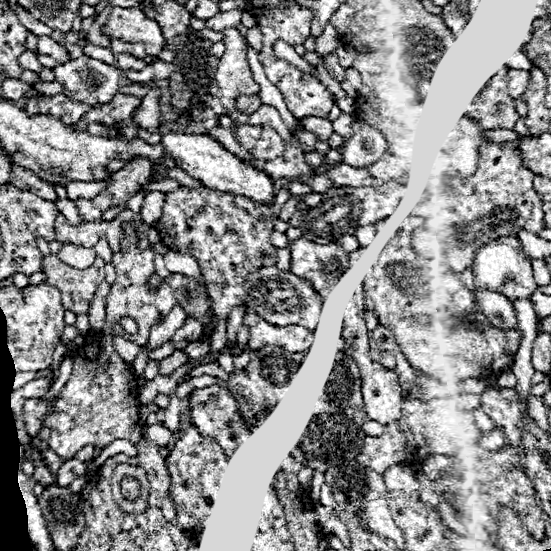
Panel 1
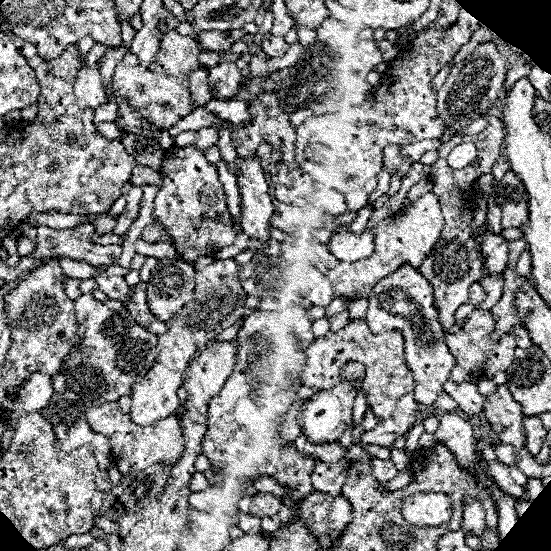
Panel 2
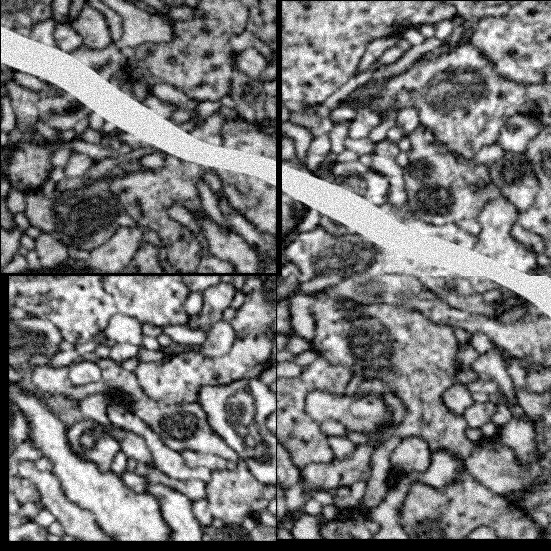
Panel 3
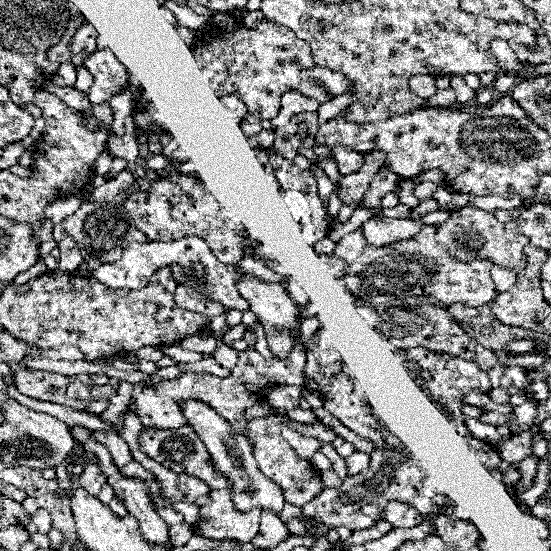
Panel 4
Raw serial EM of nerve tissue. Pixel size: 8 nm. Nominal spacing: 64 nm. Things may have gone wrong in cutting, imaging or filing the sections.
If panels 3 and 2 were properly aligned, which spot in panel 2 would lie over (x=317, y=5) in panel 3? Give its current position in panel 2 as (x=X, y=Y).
(x=27, y=149)

